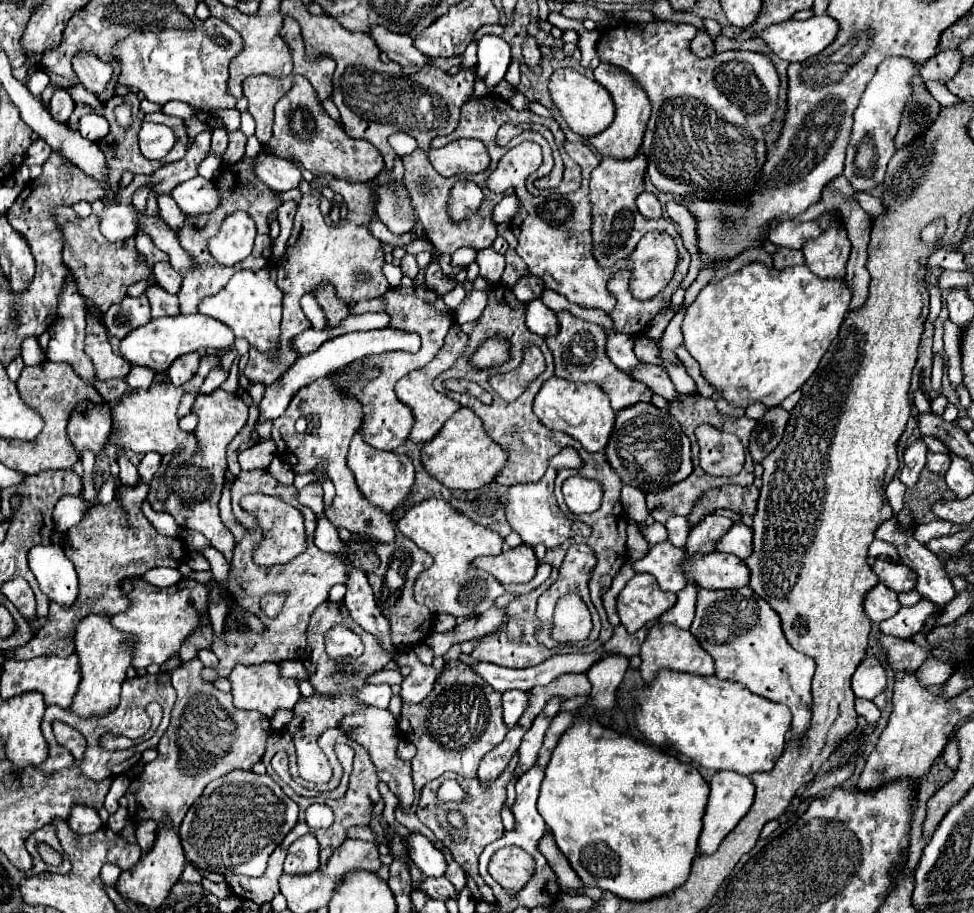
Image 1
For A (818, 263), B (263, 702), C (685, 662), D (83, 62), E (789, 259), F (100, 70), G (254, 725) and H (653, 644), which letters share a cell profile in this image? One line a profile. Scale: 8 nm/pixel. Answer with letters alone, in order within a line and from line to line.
A
B
C H
D F
E
G

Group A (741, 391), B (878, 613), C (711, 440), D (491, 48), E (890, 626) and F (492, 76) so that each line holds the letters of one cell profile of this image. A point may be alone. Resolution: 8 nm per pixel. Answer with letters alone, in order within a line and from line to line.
A
B
C
D F
E

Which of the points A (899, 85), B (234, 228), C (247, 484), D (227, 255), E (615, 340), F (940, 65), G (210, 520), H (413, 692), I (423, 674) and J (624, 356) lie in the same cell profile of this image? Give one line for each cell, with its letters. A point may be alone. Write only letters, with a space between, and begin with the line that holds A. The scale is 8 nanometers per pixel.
A
B D
C
E J
F
G
H I

